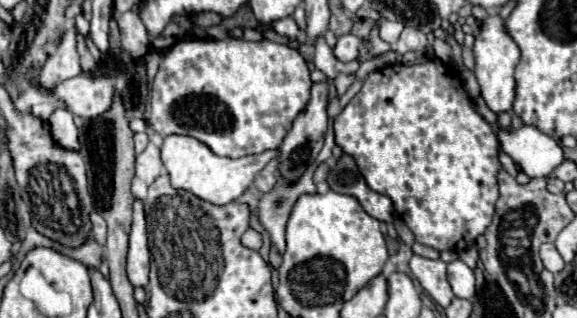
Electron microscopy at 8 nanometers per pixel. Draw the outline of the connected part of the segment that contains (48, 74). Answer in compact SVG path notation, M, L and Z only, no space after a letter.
M70 26L66 36L54 50L54 54L44 64L38 82L46 90L52 90L52 88L56 88L56 84L60 84L68 78L74 78L80 72L82 72L82 68L80 68L80 58L76 52L76 28Z

